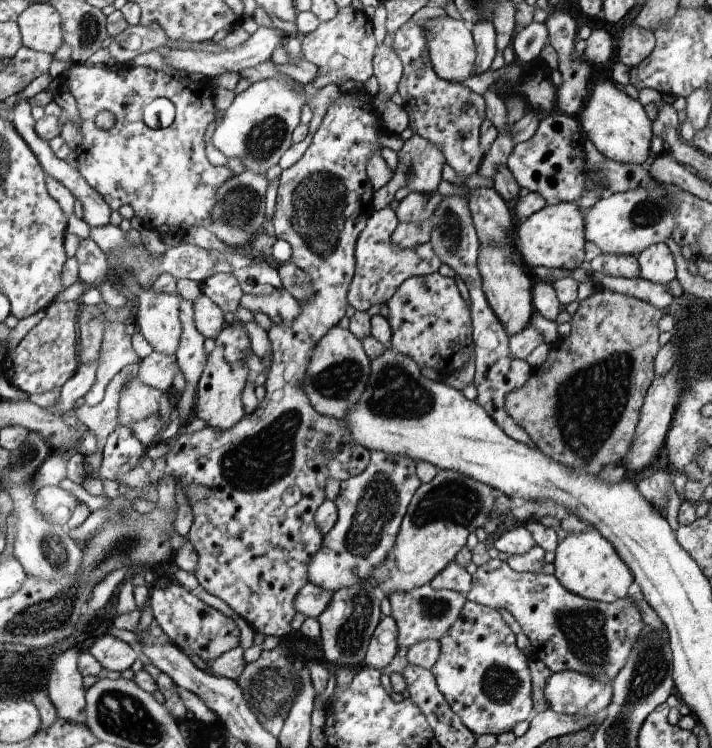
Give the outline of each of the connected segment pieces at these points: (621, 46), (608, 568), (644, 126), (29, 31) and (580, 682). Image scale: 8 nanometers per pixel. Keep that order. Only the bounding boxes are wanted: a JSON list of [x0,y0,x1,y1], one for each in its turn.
[[618,27,657,68],[555,527,635,603],[576,81,654,165],[16,3,65,55],[544,671,612,718]]

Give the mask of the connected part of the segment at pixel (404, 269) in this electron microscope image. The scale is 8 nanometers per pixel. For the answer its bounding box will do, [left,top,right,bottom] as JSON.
[350,208,442,311]

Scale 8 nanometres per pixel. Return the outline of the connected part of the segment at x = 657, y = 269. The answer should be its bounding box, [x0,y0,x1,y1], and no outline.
[637,243,676,284]

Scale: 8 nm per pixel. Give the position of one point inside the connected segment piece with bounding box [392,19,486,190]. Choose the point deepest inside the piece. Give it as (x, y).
(449, 114)

